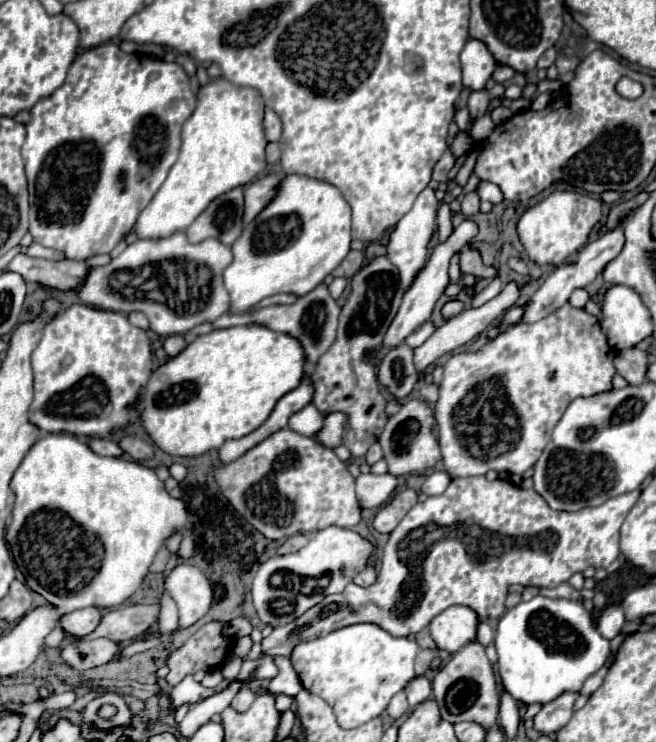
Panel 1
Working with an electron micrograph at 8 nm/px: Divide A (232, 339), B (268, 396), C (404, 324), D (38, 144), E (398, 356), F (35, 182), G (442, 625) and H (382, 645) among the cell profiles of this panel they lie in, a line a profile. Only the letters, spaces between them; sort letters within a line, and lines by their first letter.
A B
C
D F
E
G
H

